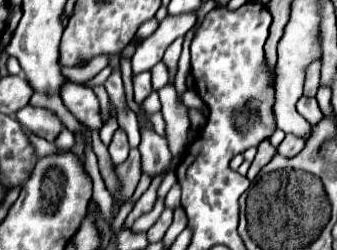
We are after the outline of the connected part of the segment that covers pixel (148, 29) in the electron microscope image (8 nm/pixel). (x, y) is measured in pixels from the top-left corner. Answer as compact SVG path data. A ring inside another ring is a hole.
M156 19L144 21L144 23L140 25L140 29L138 29L136 37L134 37L134 43L138 43L138 41L144 41L144 39L146 39L146 37L150 37L150 35L152 35L156 29L158 29L158 21L156 21Z

